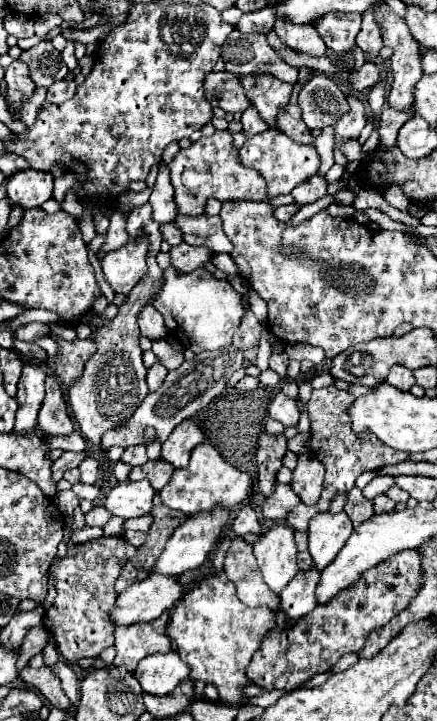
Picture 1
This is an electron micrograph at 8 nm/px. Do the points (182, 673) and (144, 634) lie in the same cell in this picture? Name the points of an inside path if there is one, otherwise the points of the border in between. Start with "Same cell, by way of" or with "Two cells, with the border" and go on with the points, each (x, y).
Two cells, with the border (132, 672), (134, 672), (134, 670), (137, 668), (139, 661), (142, 661), (145, 657), (154, 654), (167, 654), (174, 650)

